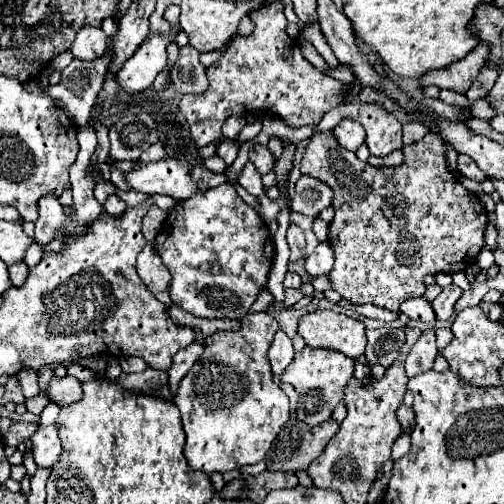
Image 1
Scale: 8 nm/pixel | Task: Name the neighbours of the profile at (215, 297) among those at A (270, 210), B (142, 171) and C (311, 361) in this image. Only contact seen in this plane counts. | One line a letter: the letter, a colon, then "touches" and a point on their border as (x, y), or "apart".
A: touches (260, 216)
B: touches (200, 191)
C: apart

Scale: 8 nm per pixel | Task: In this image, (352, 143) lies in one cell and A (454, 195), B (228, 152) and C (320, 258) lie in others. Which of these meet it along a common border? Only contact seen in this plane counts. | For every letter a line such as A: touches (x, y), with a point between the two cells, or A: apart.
A: touches (339, 143)
B: apart
C: apart

